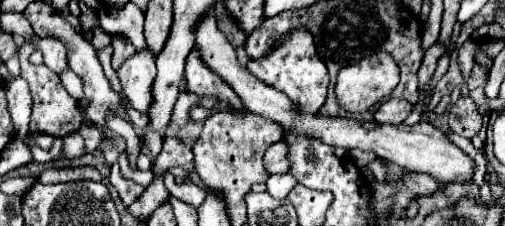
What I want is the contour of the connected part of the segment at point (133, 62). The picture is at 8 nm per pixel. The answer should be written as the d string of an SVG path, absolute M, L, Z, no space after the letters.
M148 47L136 55L132 55L118 71L118 77L122 79L122 89L126 97L130 99L132 107L144 115L148 115L148 109L152 105L152 83L156 79L156 65L154 57L148 51Z

